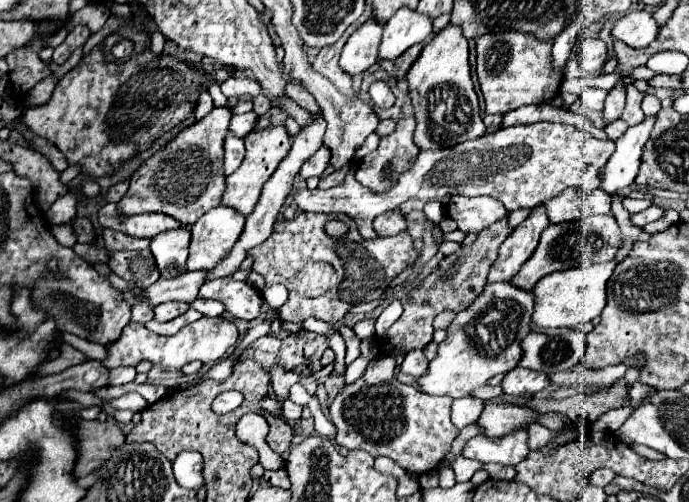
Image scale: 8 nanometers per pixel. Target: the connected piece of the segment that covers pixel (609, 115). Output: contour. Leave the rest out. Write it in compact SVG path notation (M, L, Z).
M618 84L610 90L608 98L606 98L606 106L604 106L604 124L610 124L614 120L618 120L618 116L622 114L626 106L626 92L624 88Z

